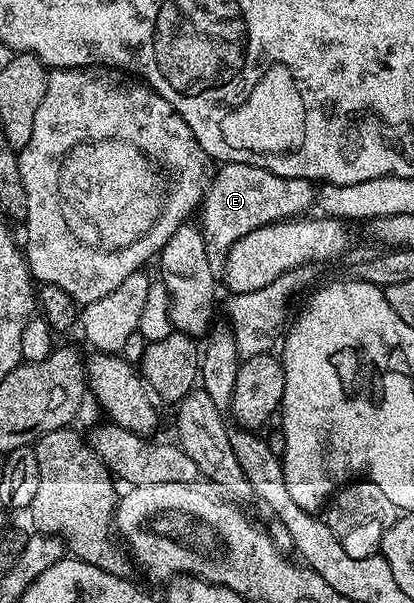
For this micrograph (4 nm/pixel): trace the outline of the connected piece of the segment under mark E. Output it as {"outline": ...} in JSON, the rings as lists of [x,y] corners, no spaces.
{"outline":[[[223,162],[217,167],[218,171],[213,171],[206,187],[206,197],[202,200],[200,215],[200,229],[206,238],[206,251],[210,257],[210,264],[215,268],[222,268],[226,265],[226,257],[236,244],[244,236],[251,234],[256,228],[269,226],[271,222],[279,220],[290,220],[295,216],[302,216],[307,213],[306,209],[314,206],[315,183],[306,178],[281,178],[264,168],[256,168],[252,164],[243,162]]]}

